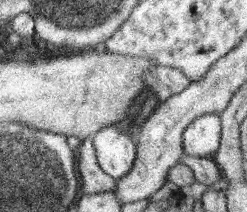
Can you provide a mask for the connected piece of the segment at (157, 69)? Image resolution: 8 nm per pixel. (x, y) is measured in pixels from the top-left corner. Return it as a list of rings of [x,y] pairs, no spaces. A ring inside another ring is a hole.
[[[164,65],[150,67],[142,76],[148,92],[156,95],[161,102],[181,93],[192,82],[183,72]]]

